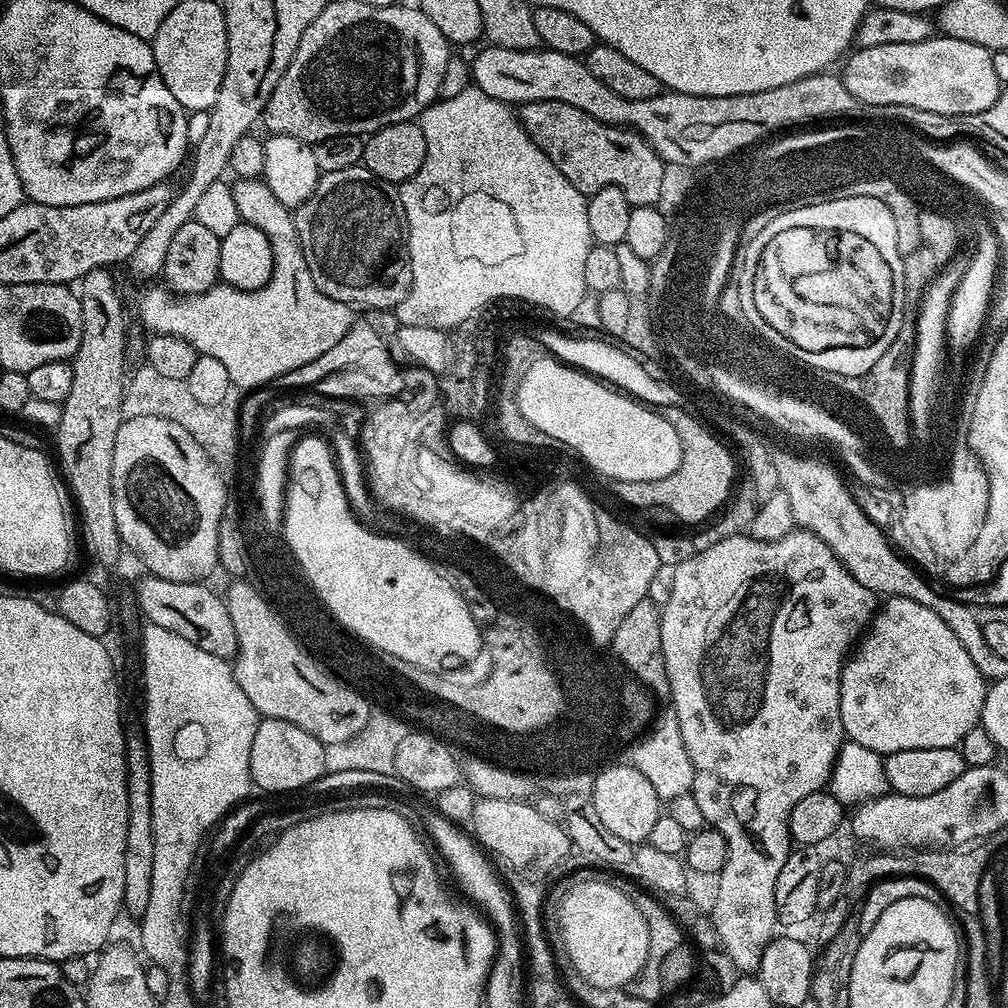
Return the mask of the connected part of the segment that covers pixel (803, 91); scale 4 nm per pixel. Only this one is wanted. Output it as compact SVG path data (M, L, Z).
M484 46L484 49L477 54L476 57L471 57L470 60L470 80L478 90L482 90L486 94L490 94L490 98L500 100L503 104L509 106L519 106L529 104L530 102L542 102L543 100L553 100L554 102L566 102L570 106L578 106L578 110L582 110L586 114L590 114L594 118L598 118L598 122L603 124L614 124L631 128L633 132L640 133L649 144L655 148L661 160L665 165L675 164L677 160L708 160L708 156L720 156L720 152L728 152L728 148L736 148L736 144L744 144L744 140L752 140L752 136L760 136L760 132L767 132L769 129L776 128L776 125L785 130L795 129L797 126L808 126L811 120L824 120L820 122L828 122L831 116L848 116L851 112L861 111L862 105L859 100L855 100L850 94L850 90L846 90L843 79L839 75L828 76L832 74L821 74L819 76L807 76L798 82L790 82L786 86L778 86L774 90L762 90L754 94L746 94L745 96L687 96L681 92L673 92L671 90L661 91L659 96L654 98L646 98L645 100L627 100L622 98L622 94L614 94L614 90L610 90L610 86L602 86L602 82L598 82L598 78L594 78L594 74L590 74L590 70L586 70L583 59L575 56L567 56L561 52L554 52L551 48L538 47L534 50L506 50L505 48L493 48Z

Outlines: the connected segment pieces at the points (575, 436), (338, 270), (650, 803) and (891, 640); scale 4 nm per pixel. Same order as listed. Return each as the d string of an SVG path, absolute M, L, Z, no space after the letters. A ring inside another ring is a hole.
M555 360L553 363L544 363L533 370L526 377L524 388L522 390L522 400L519 404L520 419L530 426L536 428L537 433L541 437L550 437L556 439L565 449L573 448L594 471L600 476L605 476L608 482L613 480L621 480L622 482L654 482L658 478L666 478L670 474L674 474L674 470L678 470L678 466L682 462L682 445L678 440L678 434L674 430L674 426L670 426L670 422L659 411L653 410L651 407L645 406L643 403L637 402L629 395L621 394L619 391L613 390L607 383L592 384L585 377L578 375L578 370L569 367L567 364Z
M357 166L350 170L334 170L333 172L323 173L320 181L316 184L314 194L310 194L310 198L306 198L306 202L302 202L299 208L295 209L294 226L298 230L298 242L302 246L302 254L306 254L310 278L314 278L314 286L318 286L318 290L322 290L322 294L326 294L343 304L353 306L361 304L364 308L388 308L388 310L392 310L395 309L398 302L402 302L402 298L406 298L409 292L411 292L412 267L408 264L404 211L402 210L402 202L400 201L397 185L370 174L368 168Z
M609 763L599 769L604 781L590 792L590 799L594 810L598 810L598 818L602 818L603 824L618 838L626 843L639 846L648 839L654 824L662 815L662 801L655 793L649 779L644 777L640 770L628 763Z
M889 596L879 605L870 627L863 633L854 655L845 663L840 675L840 717L842 718L844 735L851 743L861 744L866 746L866 750L874 750L881 754L897 752L898 750L955 748L971 728L979 725L982 706L984 705L984 695L987 692L988 684L984 676L978 674L978 666L974 666L974 662L970 662L970 658L964 653L958 638L954 638L954 630L950 630L950 626L946 626L946 622L942 622L942 618L938 618L938 614L934 614L934 610L922 606L922 602L910 602L910 598Z

